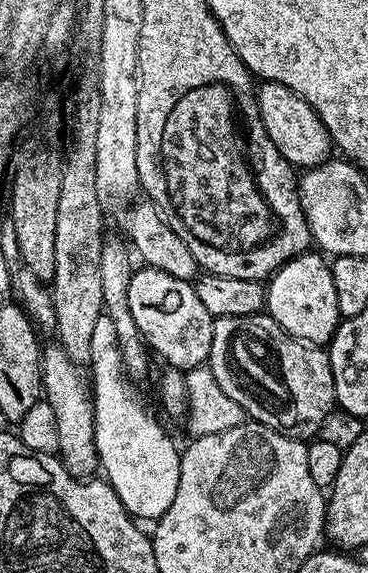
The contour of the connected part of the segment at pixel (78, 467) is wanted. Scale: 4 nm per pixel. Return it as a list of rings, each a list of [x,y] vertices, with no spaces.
[[[58,345],[42,348],[39,368],[43,378],[42,398],[53,408],[57,420],[57,454],[61,465],[74,479],[86,481],[100,470],[100,465],[95,444],[95,409],[84,376],[83,379],[79,376],[80,368]]]

